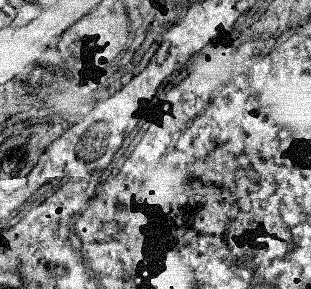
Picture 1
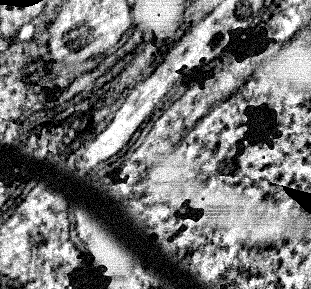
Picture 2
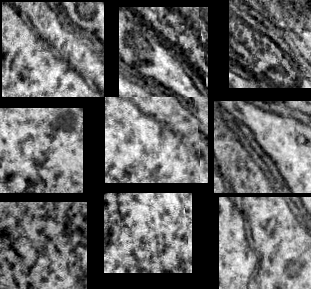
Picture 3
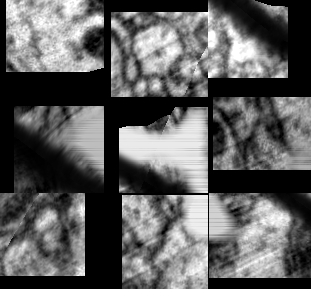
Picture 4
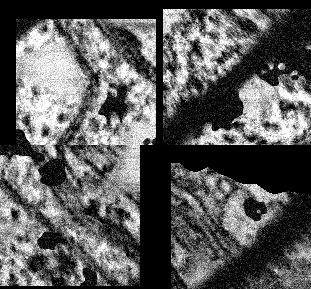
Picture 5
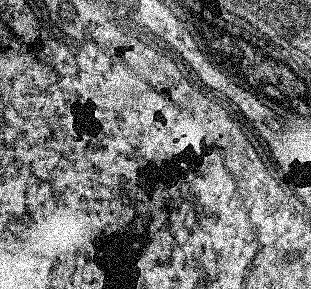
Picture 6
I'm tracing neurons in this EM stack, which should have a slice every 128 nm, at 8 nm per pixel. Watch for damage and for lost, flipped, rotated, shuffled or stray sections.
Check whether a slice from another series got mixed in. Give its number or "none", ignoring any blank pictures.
4

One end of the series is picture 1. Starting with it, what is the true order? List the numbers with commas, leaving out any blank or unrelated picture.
1, 5, 2, 6, 3

